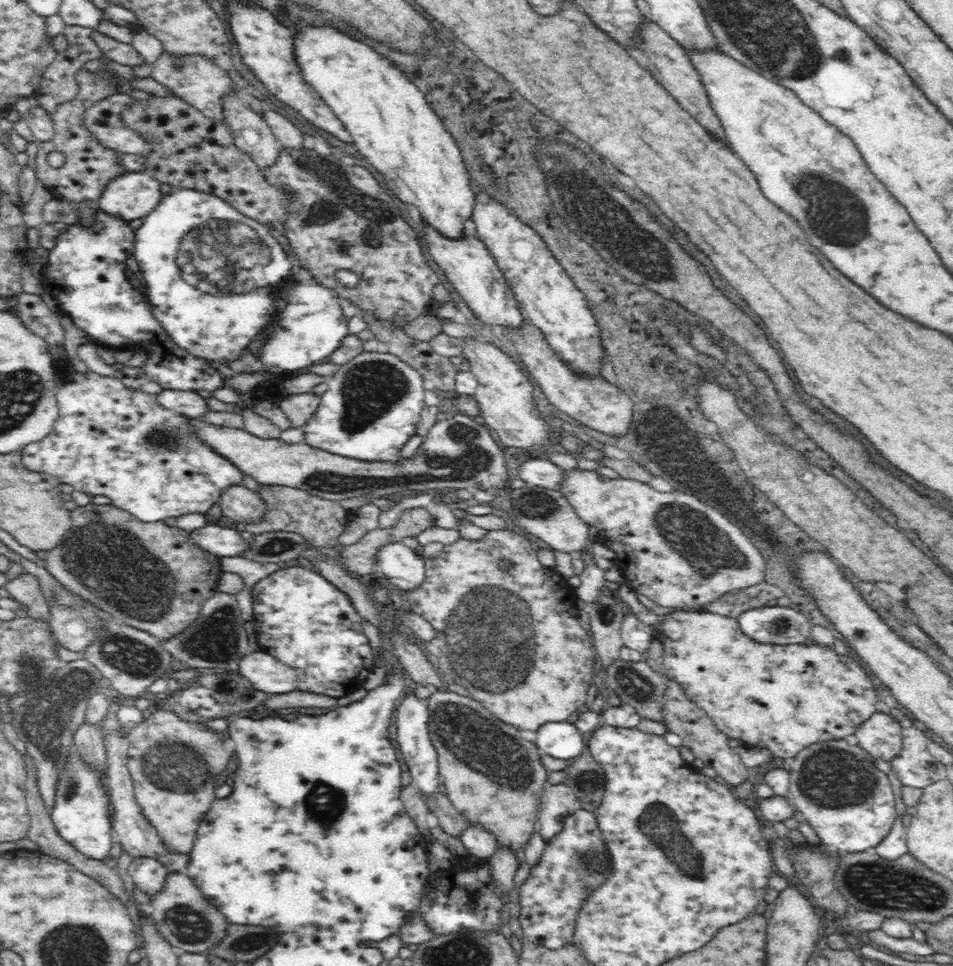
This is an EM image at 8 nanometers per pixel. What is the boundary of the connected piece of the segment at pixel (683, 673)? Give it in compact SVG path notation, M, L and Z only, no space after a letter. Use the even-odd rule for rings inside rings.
M674 610L660 616L662 662L668 682L684 688L684 694L702 708L714 724L728 736L738 738L744 746L768 748L774 758L796 758L808 746L830 740L854 740L854 732L876 714L880 702L880 686L872 682L868 666L856 654L836 654L828 646L776 646L760 644L740 630L736 618L712 612Z

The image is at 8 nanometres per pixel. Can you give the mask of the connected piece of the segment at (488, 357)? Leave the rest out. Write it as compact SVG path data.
M470 336L462 338L462 358L468 362L470 372L478 380L476 388L476 402L482 410L482 420L490 430L500 438L502 446L516 446L516 448L530 448L544 456L548 452L548 440L546 432L550 430L542 418L532 418L530 416L530 384L526 376L520 372L520 368L504 354L498 350L496 344L486 342L486 340L474 340Z

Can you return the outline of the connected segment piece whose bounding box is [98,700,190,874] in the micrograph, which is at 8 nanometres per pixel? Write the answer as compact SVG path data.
M110 700L108 702L108 710L104 720L98 724L102 730L102 740L104 740L104 748L106 748L106 760L108 760L108 774L110 774L110 794L112 794L112 816L114 816L114 838L122 844L124 852L132 854L134 858L156 858L162 864L166 864L170 868L172 874L184 874L188 864L190 864L190 854L176 854L170 852L166 848L166 844L162 842L162 838L158 836L156 828L148 822L148 818L142 814L142 810L136 804L134 798L134 780L128 768L128 748L130 748L130 740L128 740L128 728L122 726L122 722L118 720L118 710L122 708L120 704L122 700Z

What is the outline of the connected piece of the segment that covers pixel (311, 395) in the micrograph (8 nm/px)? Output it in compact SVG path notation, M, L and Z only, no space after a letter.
M304 392L304 394L288 394L278 404L288 420L292 422L292 428L304 428L304 424L314 416L314 412L320 406L320 394L316 392Z

